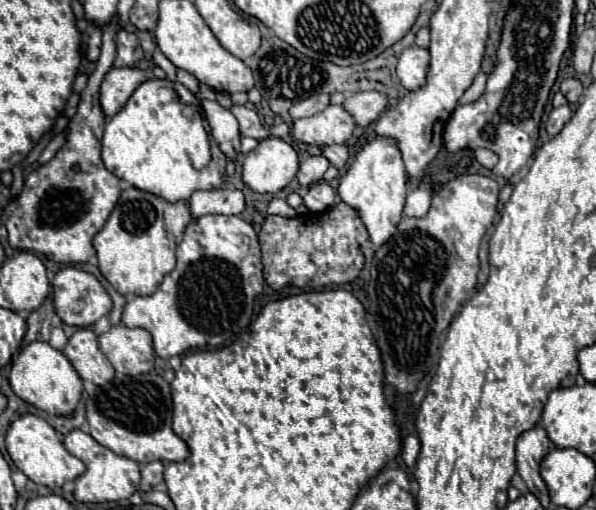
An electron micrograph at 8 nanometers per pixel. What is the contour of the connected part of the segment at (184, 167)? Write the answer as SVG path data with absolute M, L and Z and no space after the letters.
M149 79L143 85L139 85L135 93L129 97L127 105L105 123L101 153L105 167L119 179L125 179L129 185L143 189L147 193L155 193L157 197L163 197L171 203L189 201L189 197L201 189L209 191L221 187L227 157L221 153L214 141L206 119L203 127L203 117L185 117L183 111L187 105L199 105L199 99L179 83L171 83L167 79Z

